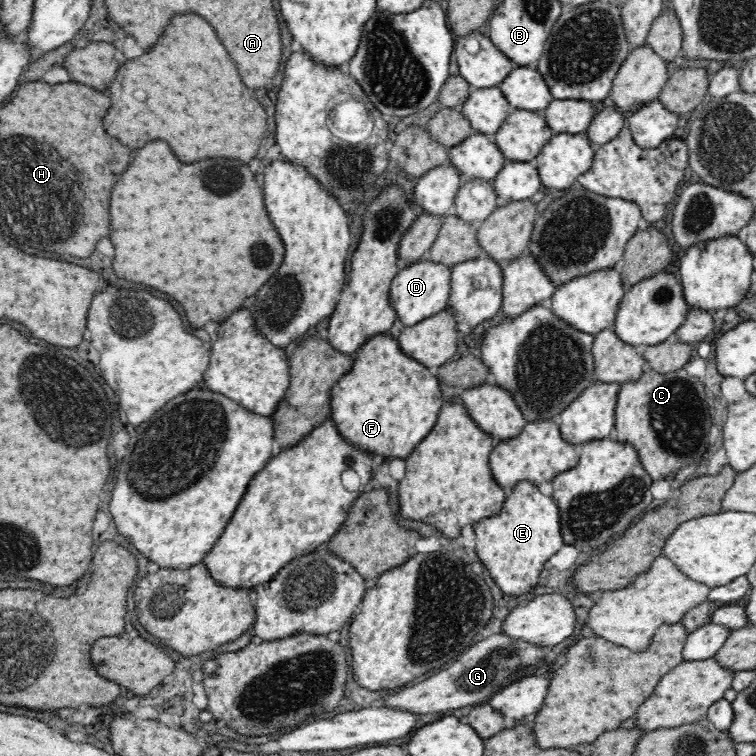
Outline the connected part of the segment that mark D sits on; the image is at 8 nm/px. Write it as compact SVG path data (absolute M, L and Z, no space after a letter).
M429 256L423 257L418 262L399 270L399 274L392 279L389 300L391 307L397 314L397 328L414 326L434 316L436 312L446 309L451 291L451 268L430 260Z

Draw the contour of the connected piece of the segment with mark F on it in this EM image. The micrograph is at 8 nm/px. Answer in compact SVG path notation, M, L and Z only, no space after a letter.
M396 332L376 334L355 353L352 368L331 388L331 418L352 446L376 456L408 458L434 428L443 407L441 383L401 350Z

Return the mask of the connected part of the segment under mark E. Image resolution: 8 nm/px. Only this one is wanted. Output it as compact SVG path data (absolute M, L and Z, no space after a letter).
M521 481L508 493L498 516L473 525L477 556L503 594L522 596L539 588L544 563L564 546L559 518L560 508L554 498L541 494L536 485Z

